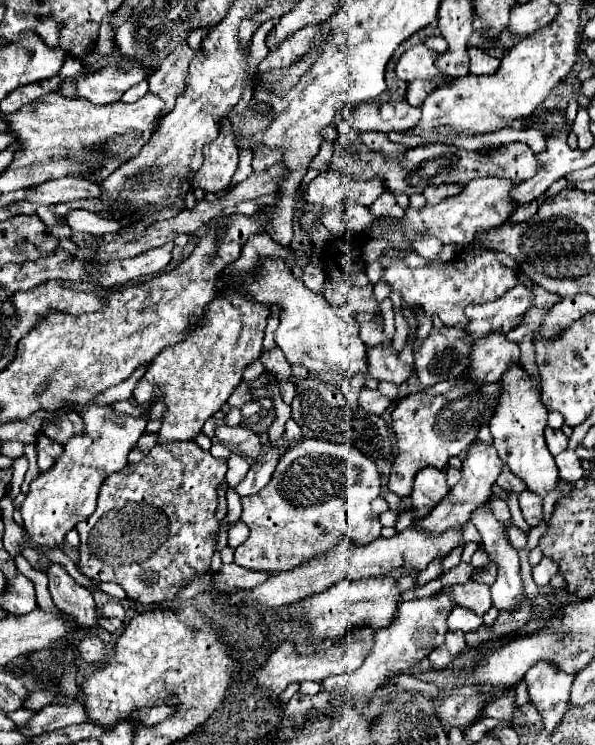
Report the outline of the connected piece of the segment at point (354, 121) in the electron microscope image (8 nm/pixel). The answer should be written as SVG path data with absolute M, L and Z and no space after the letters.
M408 101L372 103L362 107L344 107L342 119L358 131L398 131L408 133L420 121L420 107L412 107Z

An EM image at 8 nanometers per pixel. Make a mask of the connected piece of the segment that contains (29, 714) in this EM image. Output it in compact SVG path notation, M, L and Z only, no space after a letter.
M22 708L7 713L7 716L15 723L16 726L22 727L25 726L34 717L36 713L36 711Z

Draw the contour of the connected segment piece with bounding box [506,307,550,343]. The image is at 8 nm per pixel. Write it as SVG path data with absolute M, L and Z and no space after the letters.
M532 307L526 315L524 315L524 319L522 319L522 323L516 327L516 329L512 329L506 337L510 339L510 341L522 341L524 337L528 337L528 335L532 335L532 333L536 333L538 329L540 329L540 325L542 325L542 319L548 315L548 311L550 309L536 309L536 307Z

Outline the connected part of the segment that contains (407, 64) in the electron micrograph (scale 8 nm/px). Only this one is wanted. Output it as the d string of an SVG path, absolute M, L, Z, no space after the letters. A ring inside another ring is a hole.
M414 45L399 58L395 73L406 83L416 81L416 79L440 83L440 81L444 81L444 75L436 67L436 57L438 57L438 53L430 51L426 45ZM430 67L432 67L432 71L430 71Z

